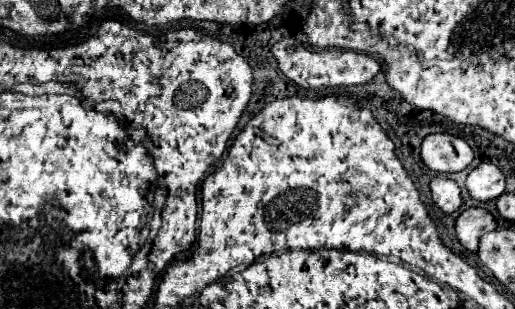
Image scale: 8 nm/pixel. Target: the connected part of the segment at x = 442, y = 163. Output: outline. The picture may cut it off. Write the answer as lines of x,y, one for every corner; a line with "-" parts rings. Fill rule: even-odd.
430,134
422,144
422,160
434,172
460,172
472,160
472,148
452,134

